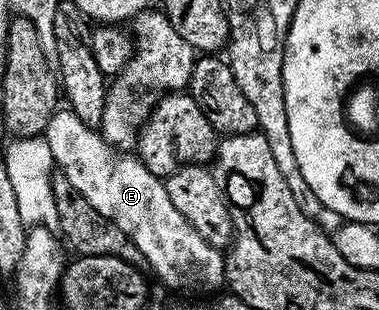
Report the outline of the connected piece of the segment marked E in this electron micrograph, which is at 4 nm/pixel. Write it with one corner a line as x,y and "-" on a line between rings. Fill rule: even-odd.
59,107
55,113
49,118
47,122
47,126
44,129
42,137
47,140
47,143
50,147
51,158
53,161
53,165
61,171
64,175
64,178
67,180
71,186
78,191
78,193
82,196
86,197
87,203
93,205
94,210
101,212
102,216
106,216
107,219
110,220
111,223
118,225
118,228
122,229
122,232
125,232
127,238
131,240
132,243
138,248
143,261
148,262
151,268
154,270
155,274
160,278
161,282
166,284
170,288
182,288
184,290
198,290
200,288
204,290
212,290
208,292
214,292
214,290
221,286
221,288
225,285
225,270
224,270
224,260
225,255
219,251
217,247
212,247
204,241
202,236
198,234
198,232
194,231
194,228
190,227
189,222
186,220
184,216
182,216
181,212
178,211
178,208
174,208
174,204
171,203
170,196
166,193
166,188
163,183
163,179
160,179
154,176
147,168
145,168
144,163
138,159
137,157
132,156
132,158
128,156
124,156
122,152
116,151
102,136
98,136
97,131
92,127
92,129
83,119
77,117
75,113
69,110
67,107

